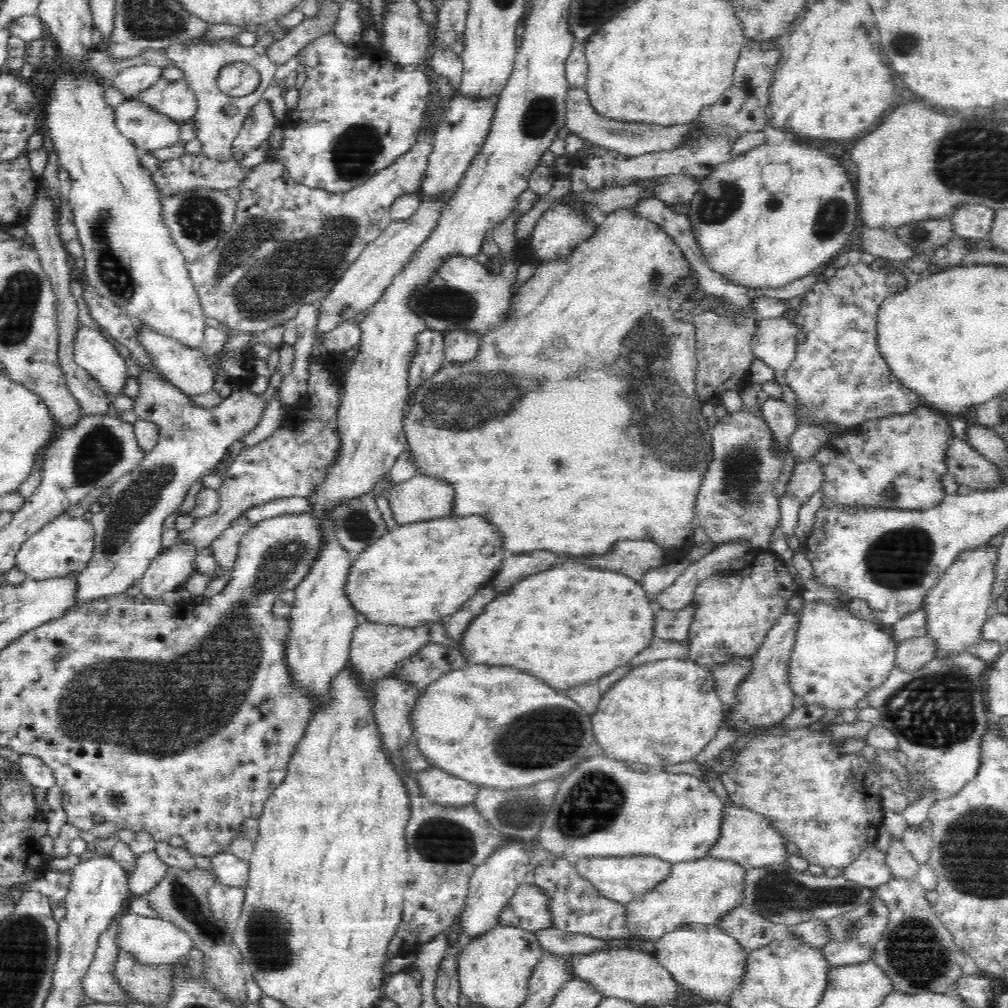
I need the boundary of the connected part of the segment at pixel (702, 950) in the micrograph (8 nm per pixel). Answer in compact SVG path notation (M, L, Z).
M684 925L664 933L655 940L652 954L672 974L676 982L704 1000L725 1000L731 997L742 982L748 951L716 925Z

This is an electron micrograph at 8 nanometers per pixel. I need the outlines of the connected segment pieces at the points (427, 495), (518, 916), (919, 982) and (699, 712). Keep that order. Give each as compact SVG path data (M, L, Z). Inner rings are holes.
M418 472L389 489L389 508L398 525L450 516L454 509L454 487L442 477Z
M530 880L522 882L503 908L499 922L532 933L555 928L552 911L550 911L550 900L551 898L544 893L544 889L536 883Z
M893 878L876 888L875 894L888 905L887 929L883 937L872 944L874 960L892 979L900 993L953 994L955 980L978 972L977 964L953 944L951 935L937 918L932 903L924 898L925 890L914 878Z
M666 659L654 660L652 662L634 667L628 674L612 686L610 692L602 695L598 704L597 712L591 715L593 730L595 732L595 743L604 751L606 757L620 758L620 760L632 760L640 764L650 764L650 766L667 766L669 764L680 764L693 760L700 752L715 738L716 732L721 729L726 720L726 708L716 692L716 683L712 672L707 667L700 666L693 659Z

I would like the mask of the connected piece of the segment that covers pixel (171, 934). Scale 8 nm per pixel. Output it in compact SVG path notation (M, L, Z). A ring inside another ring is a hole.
M124 911L118 921L117 934L115 936L117 949L129 954L131 959L140 966L164 966L188 957L194 946L191 938L184 930L175 924L158 917L147 917L145 913L136 914Z

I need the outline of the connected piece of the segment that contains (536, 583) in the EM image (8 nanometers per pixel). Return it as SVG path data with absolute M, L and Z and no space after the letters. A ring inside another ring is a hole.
M560 560L544 572L536 572L513 584L512 588L490 602L476 620L472 620L462 636L459 649L466 663L504 664L520 668L532 676L542 678L548 686L564 690L584 684L618 666L624 666L648 648L654 638L656 610L650 605L650 595L638 580L612 570L596 570L582 560Z

